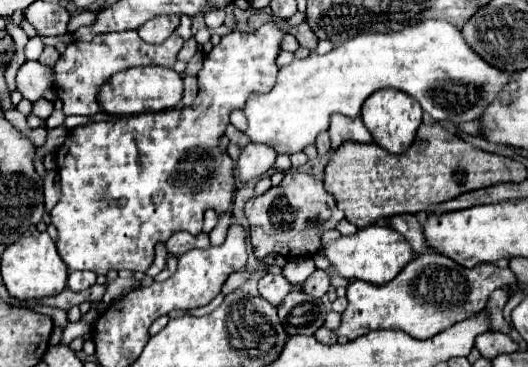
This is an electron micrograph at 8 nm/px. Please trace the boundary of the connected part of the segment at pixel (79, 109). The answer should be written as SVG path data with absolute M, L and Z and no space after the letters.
M121 31L121 33L105 33L97 35L93 41L73 41L67 45L65 53L59 57L59 61L53 65L55 73L55 89L59 91L57 97L63 101L63 113L65 115L95 115L99 113L97 103L97 91L99 87L117 71L137 67L137 65L161 65L161 67L173 67L177 61L177 53L183 47L183 39L173 33L169 39L165 39L159 45L145 43L137 31Z

